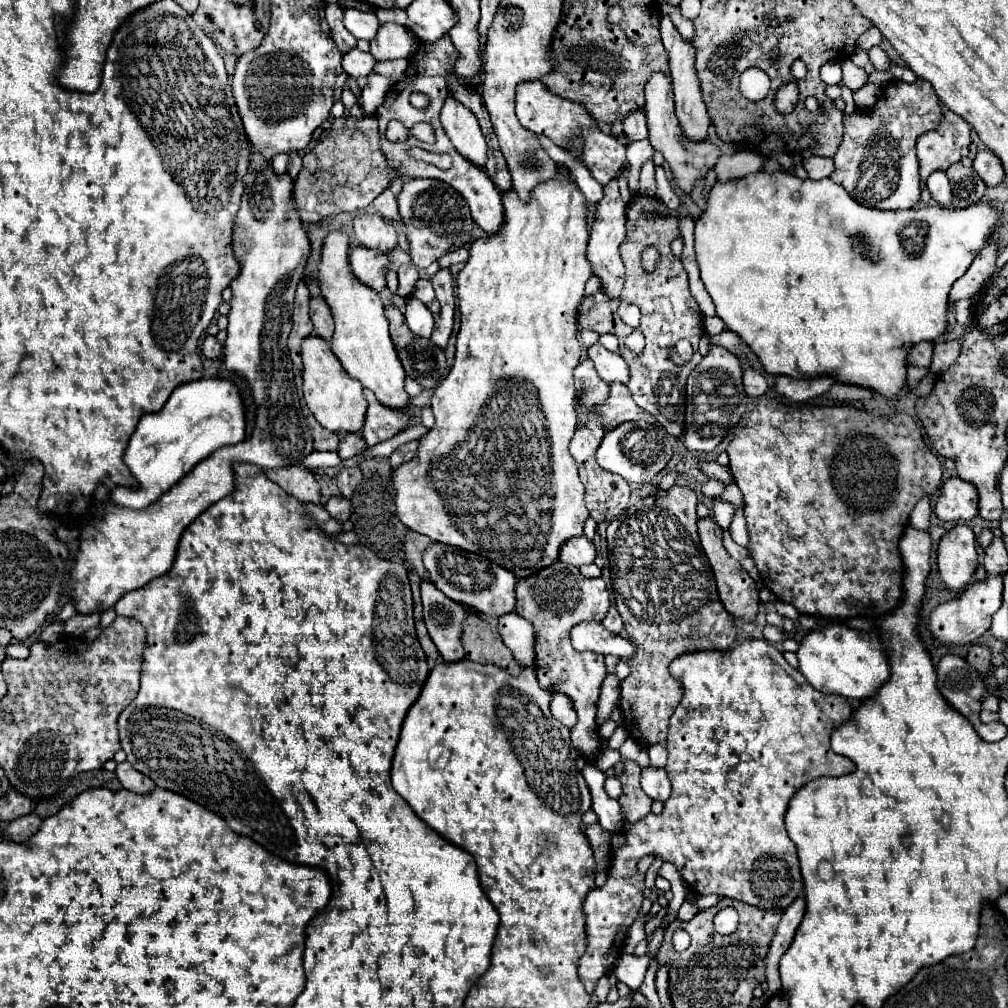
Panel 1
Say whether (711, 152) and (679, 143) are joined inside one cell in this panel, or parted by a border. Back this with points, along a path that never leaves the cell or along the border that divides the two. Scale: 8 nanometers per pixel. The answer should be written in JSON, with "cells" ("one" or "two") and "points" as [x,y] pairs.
{"cells":"one","points":[[695,149]]}

